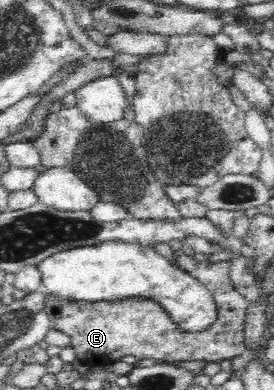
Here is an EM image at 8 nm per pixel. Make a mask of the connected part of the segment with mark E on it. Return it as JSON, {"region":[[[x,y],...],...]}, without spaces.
{"region":[[[182,250],[176,251],[173,253],[173,257],[175,259],[175,265],[182,269],[184,272],[188,273],[191,277],[194,277],[198,282],[202,283],[211,293],[216,302],[218,308],[218,319],[214,321],[213,325],[210,325],[210,329],[204,333],[194,333],[188,334],[183,332],[175,323],[172,323],[172,320],[167,316],[166,311],[162,309],[157,303],[154,303],[150,300],[143,300],[139,297],[132,298],[128,297],[128,299],[122,299],[122,301],[99,301],[99,302],[82,302],[82,301],[69,301],[62,299],[61,297],[55,295],[47,295],[46,297],[46,312],[48,312],[48,317],[50,318],[50,328],[66,333],[71,338],[71,347],[75,350],[76,356],[78,360],[85,361],[89,366],[104,366],[109,363],[113,363],[115,361],[120,360],[122,357],[127,355],[134,355],[137,360],[140,359],[154,359],[158,360],[161,363],[168,363],[172,365],[172,363],[178,363],[179,361],[206,361],[208,363],[221,364],[222,361],[233,361],[235,358],[246,355],[247,350],[247,336],[244,333],[245,325],[246,325],[246,315],[248,315],[248,305],[249,301],[246,300],[238,291],[236,291],[233,282],[230,279],[230,267],[231,261],[220,261],[216,263],[212,263],[209,261],[202,261],[201,263],[196,260],[194,257],[188,257],[185,255]]]}

